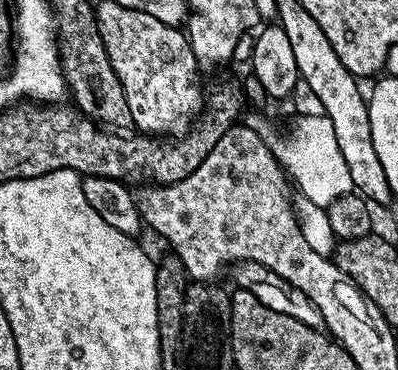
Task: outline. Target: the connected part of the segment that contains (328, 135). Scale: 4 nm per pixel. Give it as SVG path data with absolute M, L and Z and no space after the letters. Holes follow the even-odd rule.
M325 115L297 116L288 137L278 137L270 126L264 125L260 117L250 121L251 128L258 136L268 143L270 151L280 163L280 168L290 178L291 184L296 185L299 196L310 199L315 205L328 206L342 195L353 192L349 168L342 159L341 150L334 135L333 124ZM296 184L296 185L295 185Z

